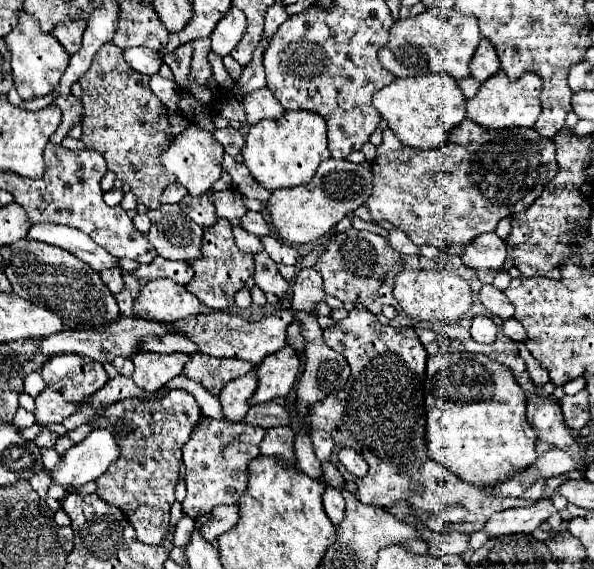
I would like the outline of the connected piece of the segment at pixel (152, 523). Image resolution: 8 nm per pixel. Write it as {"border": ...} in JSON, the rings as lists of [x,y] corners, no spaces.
{"border":[[[171,390],[161,400],[119,400],[89,420],[93,430],[109,428],[117,444],[121,444],[121,456],[115,460],[115,466],[95,480],[95,492],[129,518],[137,538],[145,544],[161,544],[169,530],[169,510],[175,502],[181,448],[189,440],[199,414],[199,404],[189,392]]]}

